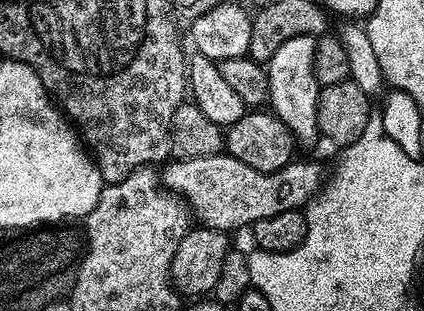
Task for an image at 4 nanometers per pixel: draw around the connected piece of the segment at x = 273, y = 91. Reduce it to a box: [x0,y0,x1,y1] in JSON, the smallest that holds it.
[265,37,320,142]

